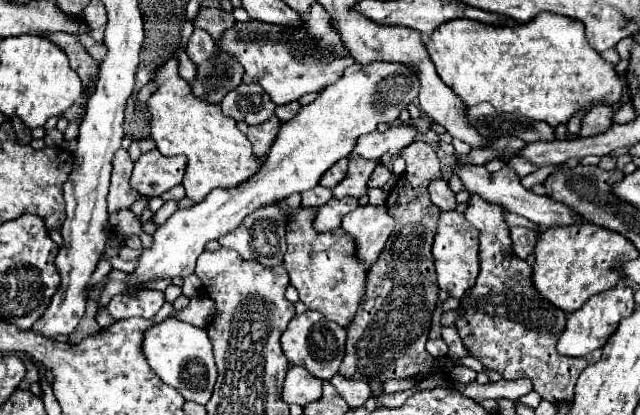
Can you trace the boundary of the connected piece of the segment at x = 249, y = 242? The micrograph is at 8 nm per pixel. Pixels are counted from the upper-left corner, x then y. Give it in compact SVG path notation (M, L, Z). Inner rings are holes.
M294 193L286 201L256 209L254 213L244 217L244 221L234 231L230 231L224 237L220 237L218 243L222 247L226 247L226 249L238 251L244 259L258 261L258 263L262 263L266 267L282 265L282 257L286 253L286 213L284 213L284 207L290 207L290 209L300 207L300 195Z

